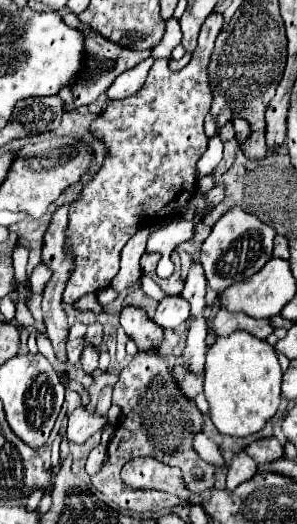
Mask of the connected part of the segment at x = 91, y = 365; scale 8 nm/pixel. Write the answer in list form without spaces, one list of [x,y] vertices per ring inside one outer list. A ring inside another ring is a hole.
[[[85,347],[83,355],[81,355],[81,365],[83,365],[83,371],[87,375],[91,375],[97,369],[97,351],[95,351],[95,347]]]

